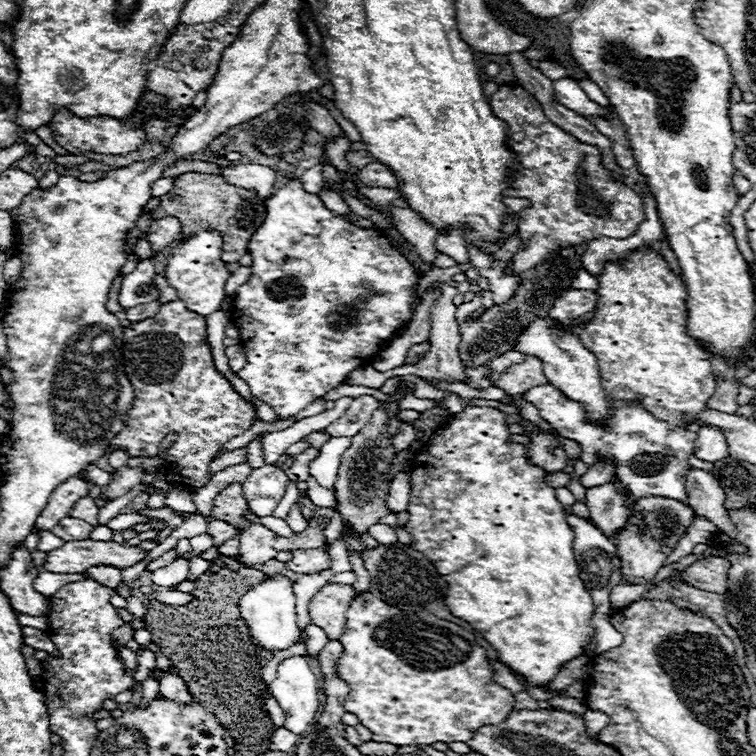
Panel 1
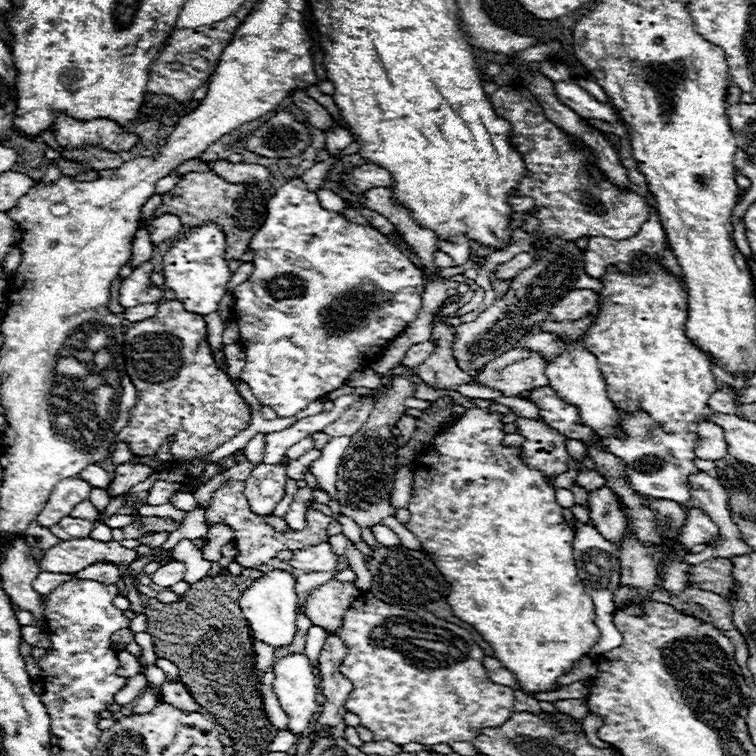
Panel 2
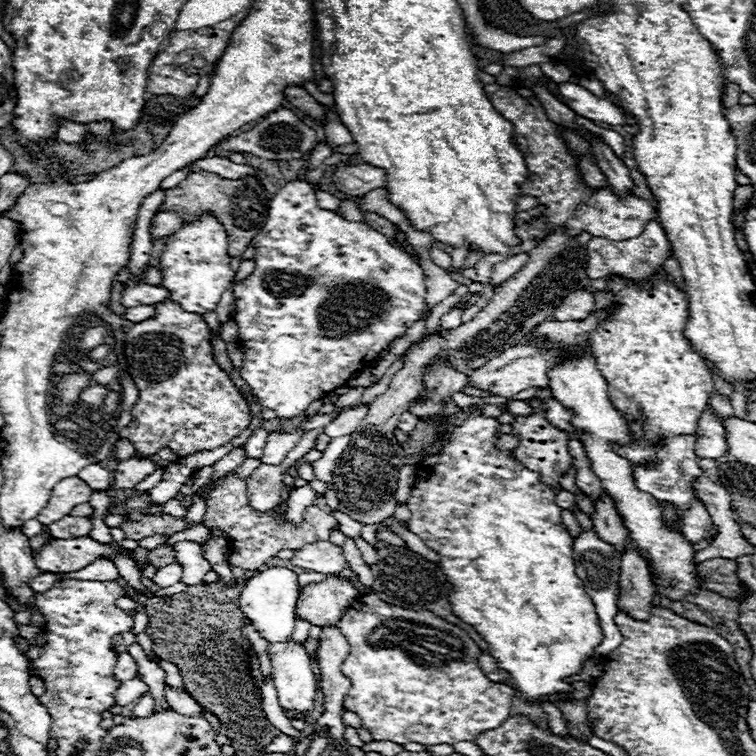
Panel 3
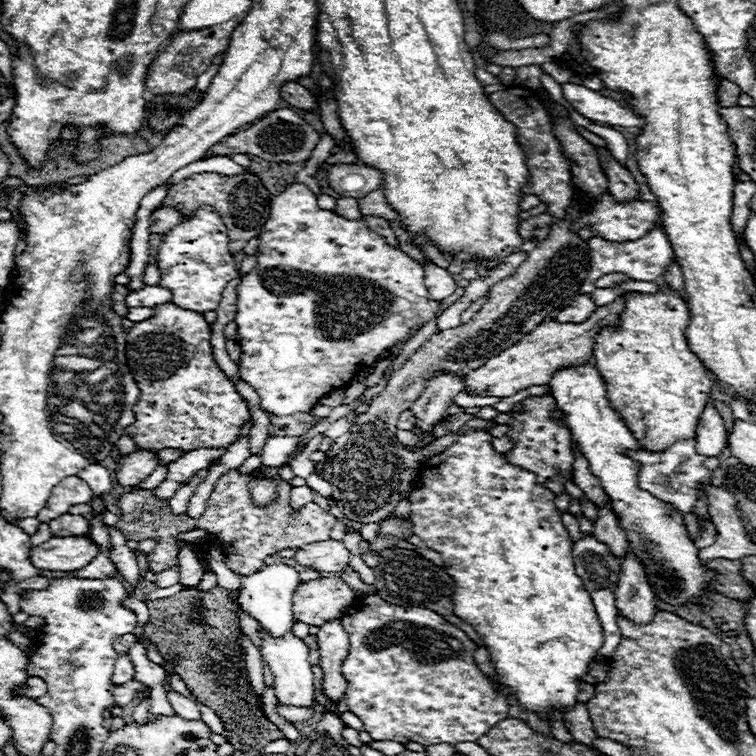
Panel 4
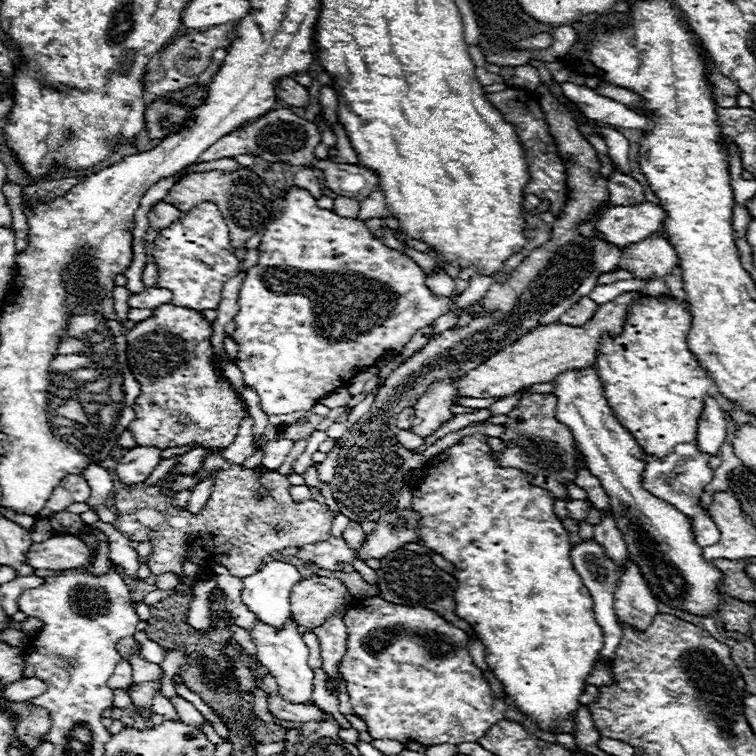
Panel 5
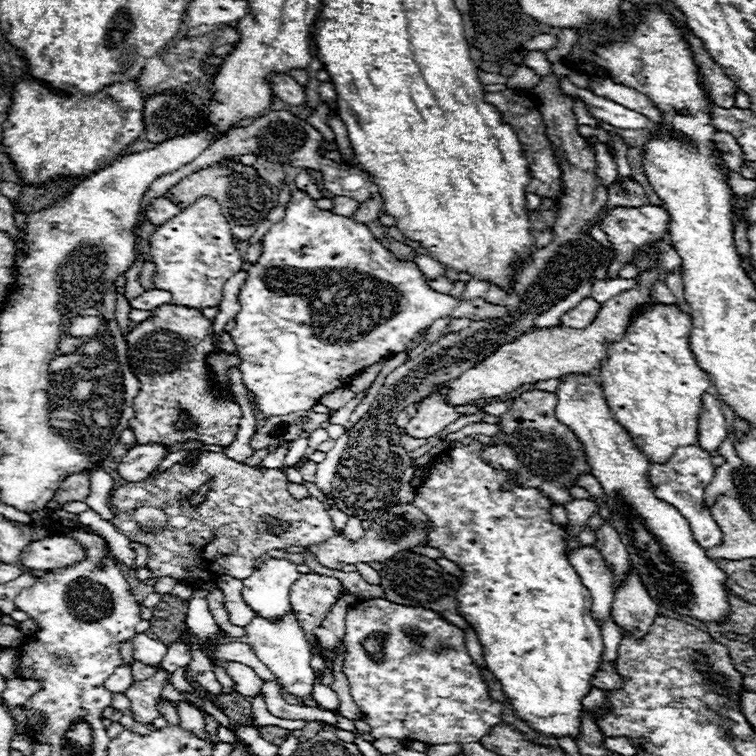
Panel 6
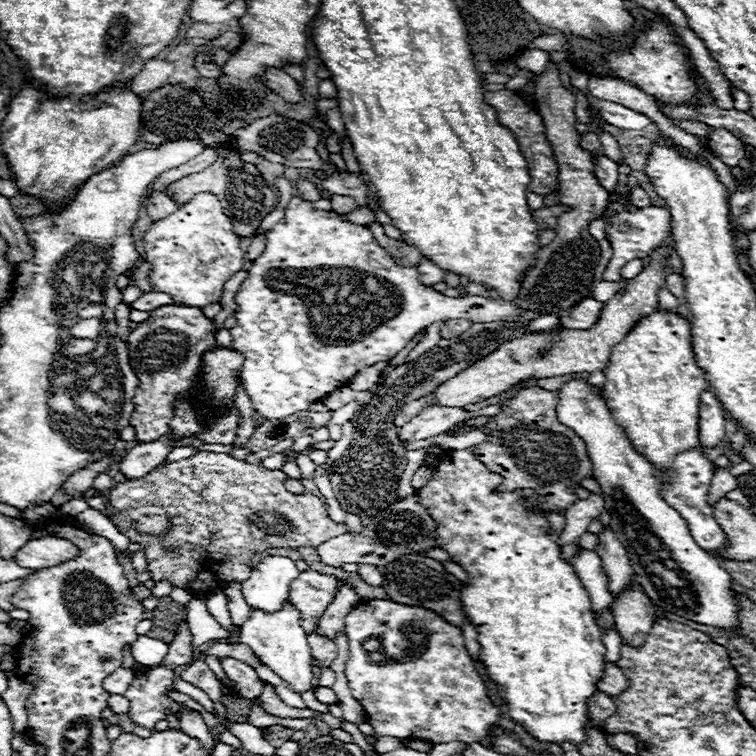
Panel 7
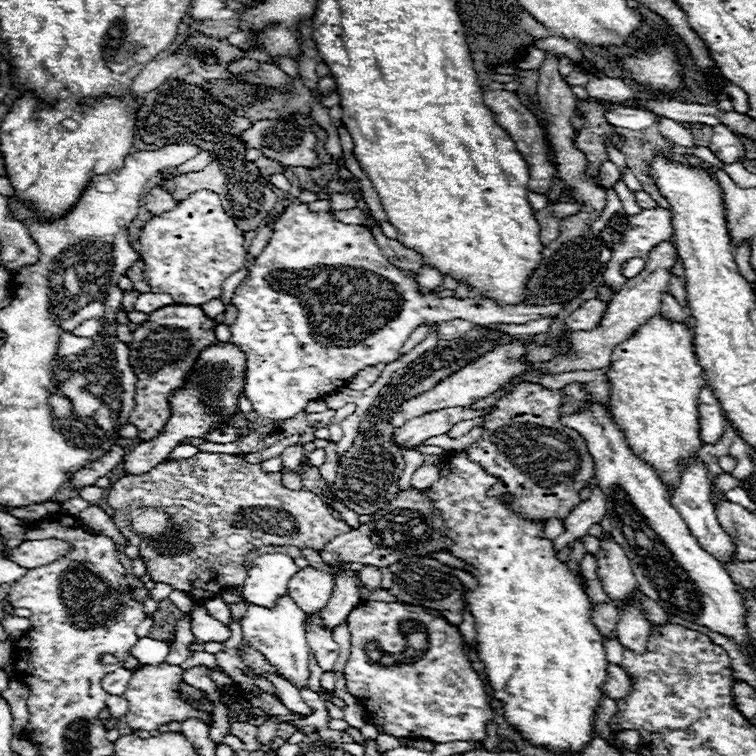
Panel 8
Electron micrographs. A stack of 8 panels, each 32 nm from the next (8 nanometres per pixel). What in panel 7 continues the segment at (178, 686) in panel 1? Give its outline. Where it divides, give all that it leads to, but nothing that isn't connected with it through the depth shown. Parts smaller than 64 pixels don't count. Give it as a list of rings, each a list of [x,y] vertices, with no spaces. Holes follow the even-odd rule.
[[[190,710],[190,712],[184,712],[184,714],[182,714],[182,718],[180,718],[180,728],[184,728],[184,732],[196,736],[208,750],[214,748],[216,742],[212,740],[212,736],[210,736],[210,732],[208,732],[208,726],[204,724],[202,716],[200,716],[196,710]]]

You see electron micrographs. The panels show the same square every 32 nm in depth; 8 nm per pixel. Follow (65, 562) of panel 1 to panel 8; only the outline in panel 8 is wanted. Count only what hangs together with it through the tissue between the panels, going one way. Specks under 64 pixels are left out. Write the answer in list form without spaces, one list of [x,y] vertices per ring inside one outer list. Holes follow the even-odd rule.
[[[48,538],[48,540],[28,540],[20,548],[16,548],[10,556],[12,562],[16,562],[22,568],[40,568],[48,566],[72,552],[72,546],[64,540]]]

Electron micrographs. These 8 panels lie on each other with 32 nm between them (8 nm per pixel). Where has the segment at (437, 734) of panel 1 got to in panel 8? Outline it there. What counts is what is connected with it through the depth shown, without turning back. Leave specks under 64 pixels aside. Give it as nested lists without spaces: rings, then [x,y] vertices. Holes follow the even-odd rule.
[[[364,600],[360,602],[346,618],[348,622],[348,630],[350,630],[350,656],[348,662],[344,666],[344,676],[348,680],[348,688],[352,690],[354,698],[360,700],[360,704],[364,706],[366,714],[368,714],[368,722],[378,730],[378,734],[388,734],[388,736],[396,736],[396,738],[422,738],[422,740],[430,740],[434,744],[444,744],[444,742],[454,742],[454,740],[464,740],[464,742],[482,742],[486,738],[486,724],[494,720],[496,710],[490,708],[488,704],[488,694],[486,694],[486,686],[480,680],[480,676],[476,674],[476,670],[472,668],[468,654],[464,652],[462,646],[462,634],[456,626],[448,624],[444,618],[432,616],[428,614],[424,608],[418,606],[408,606],[408,604],[400,604],[400,602],[370,602]],[[368,644],[376,644],[376,650],[366,650]],[[384,658],[392,658],[390,664],[384,664]]]

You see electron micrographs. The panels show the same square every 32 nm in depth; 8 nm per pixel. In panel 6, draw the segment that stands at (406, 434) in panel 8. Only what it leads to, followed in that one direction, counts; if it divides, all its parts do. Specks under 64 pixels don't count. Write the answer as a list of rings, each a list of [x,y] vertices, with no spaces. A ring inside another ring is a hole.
[[[445,385],[436,386],[426,398],[418,402],[418,412],[410,420],[410,424],[404,428],[406,434],[414,438],[428,438],[440,432],[444,426],[454,422],[456,418],[463,416],[454,412],[454,408],[445,403]],[[508,398],[508,400],[500,400],[500,402],[494,402],[490,406],[484,408],[484,413],[490,416],[502,416],[504,410],[508,410],[508,406],[512,406],[514,398]]]

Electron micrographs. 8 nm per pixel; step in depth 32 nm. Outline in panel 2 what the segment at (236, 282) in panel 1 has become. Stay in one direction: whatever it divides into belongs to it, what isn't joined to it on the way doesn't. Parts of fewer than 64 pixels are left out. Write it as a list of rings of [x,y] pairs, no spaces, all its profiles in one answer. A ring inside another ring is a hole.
[[[248,262],[248,264],[240,264],[240,268],[232,274],[232,280],[228,282],[228,288],[226,288],[226,290],[232,294],[234,288],[240,286],[240,284],[250,276],[250,274],[252,274],[252,262]]]

